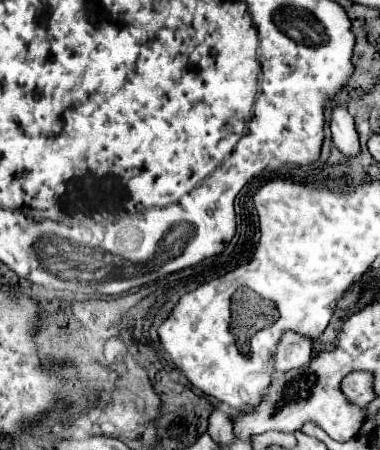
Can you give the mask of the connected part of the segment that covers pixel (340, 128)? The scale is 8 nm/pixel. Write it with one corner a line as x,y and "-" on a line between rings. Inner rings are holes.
335,108
333,110
331,132
333,132
333,144
343,156
353,158
353,156
357,156
361,152
361,148
359,148
359,134
355,130
353,118
347,112
347,108

